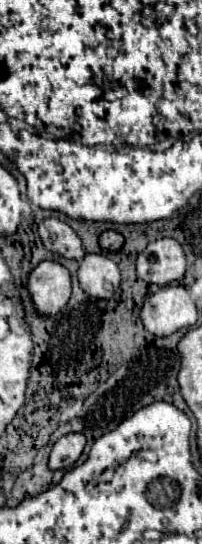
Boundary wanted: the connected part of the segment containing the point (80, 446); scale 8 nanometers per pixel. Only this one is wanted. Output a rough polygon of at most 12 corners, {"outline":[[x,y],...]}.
{"outline":[[62,436],[52,446],[48,468],[72,468],[84,436]]}

